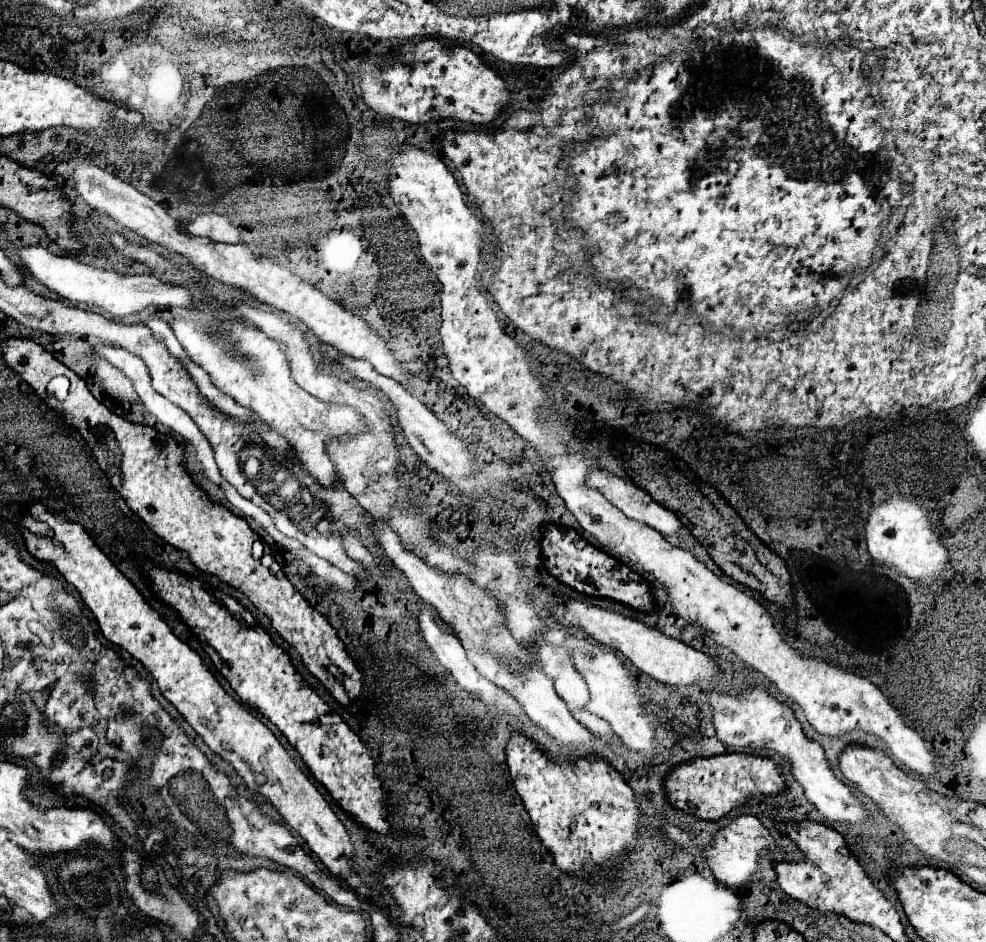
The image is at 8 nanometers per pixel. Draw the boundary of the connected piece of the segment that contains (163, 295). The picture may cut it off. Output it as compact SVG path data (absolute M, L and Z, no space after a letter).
M16 246L18 256L26 264L26 270L40 280L46 288L56 292L58 296L74 302L74 304L88 304L88 306L100 306L110 316L128 316L128 314L138 314L146 308L186 308L186 310L196 310L198 304L192 298L192 292L182 286L182 284L172 284L166 282L154 274L142 274L142 276L122 276L116 272L106 272L106 270L96 270L92 266L86 266L84 262L72 258L72 256L56 256L48 252L42 246Z

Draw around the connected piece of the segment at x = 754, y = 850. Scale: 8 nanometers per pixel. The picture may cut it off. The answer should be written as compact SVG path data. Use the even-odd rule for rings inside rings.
M742 814L742 816L736 816L728 826L720 828L718 832L714 832L710 844L702 852L702 860L704 860L704 864L710 866L714 878L718 882L722 882L726 886L740 886L746 880L750 880L752 874L756 872L756 862L758 862L758 856L760 856L760 852L764 848L768 848L772 852L780 852L780 848L776 846L774 838L760 824L760 820L756 816Z

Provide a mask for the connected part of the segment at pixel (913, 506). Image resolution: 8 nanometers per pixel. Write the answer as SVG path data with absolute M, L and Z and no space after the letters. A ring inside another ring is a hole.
M900 494L870 510L870 518L866 524L866 542L868 552L876 562L894 566L896 570L904 572L904 576L924 584L936 580L940 572L948 568L948 552L940 544L938 536L932 532L926 508L922 508L916 500L906 500Z

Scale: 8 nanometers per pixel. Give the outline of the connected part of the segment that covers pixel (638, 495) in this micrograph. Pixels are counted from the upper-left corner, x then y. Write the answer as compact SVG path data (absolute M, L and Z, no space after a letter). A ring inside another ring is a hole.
M604 468L590 470L586 486L602 492L608 498L608 502L618 506L628 518L644 522L644 524L660 530L664 536L676 534L678 528L682 526L680 520L676 518L676 514L672 514L670 510L666 510L664 506L654 502L646 490L638 488L630 480L610 474Z

